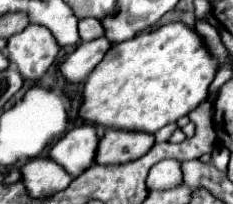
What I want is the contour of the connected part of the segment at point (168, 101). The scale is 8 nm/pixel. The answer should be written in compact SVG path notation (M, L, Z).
M181 21L165 23L155 31L117 43L105 55L83 85L79 115L105 127L157 133L161 127L175 123L207 99L217 67L217 59L195 27Z

